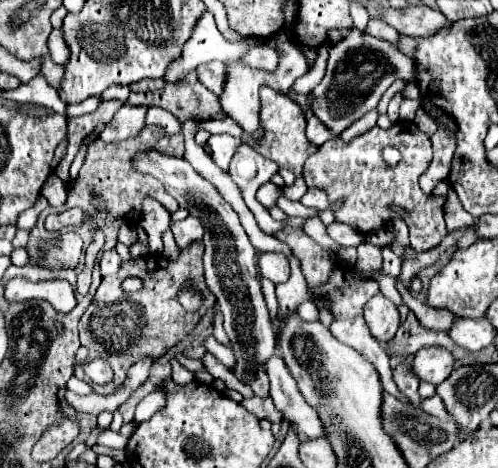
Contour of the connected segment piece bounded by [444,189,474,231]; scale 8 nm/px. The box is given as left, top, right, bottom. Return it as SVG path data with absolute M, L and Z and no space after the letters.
M450 189L448 191L448 201L446 201L446 227L448 231L458 231L458 229L464 229L464 227L470 227L474 223L474 217L460 205L456 193Z

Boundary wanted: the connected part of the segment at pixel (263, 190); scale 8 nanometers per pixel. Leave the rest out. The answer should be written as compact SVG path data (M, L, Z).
M272 181L264 183L264 185L256 191L256 199L258 199L264 207L272 207L272 205L276 205L278 195L280 195L280 189L278 189Z

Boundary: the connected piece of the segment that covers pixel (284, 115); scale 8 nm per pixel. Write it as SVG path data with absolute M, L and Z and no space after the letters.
M263 85L259 93L262 104L262 120L260 121L262 121L262 125L264 125L264 141L256 143L254 139L248 137L246 143L255 151L258 151L258 153L262 153L264 157L268 157L268 159L272 159L274 163L278 163L280 167L290 169L296 177L302 177L304 161L316 151L316 147L306 141L306 135L304 135L306 119L304 119L304 113L302 113L300 105L298 105L296 101L292 101L288 95L276 93L276 91L274 91L272 87L268 87L268 85Z

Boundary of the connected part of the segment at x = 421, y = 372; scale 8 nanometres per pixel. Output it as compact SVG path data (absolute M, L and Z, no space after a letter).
M432 345L432 347L424 347L416 353L416 357L410 357L412 361L412 371L428 383L438 385L440 381L444 381L452 371L454 371L454 363L456 359L452 357L452 353L448 353L446 347L440 345Z

